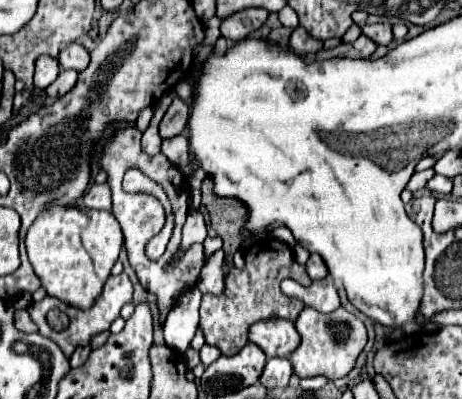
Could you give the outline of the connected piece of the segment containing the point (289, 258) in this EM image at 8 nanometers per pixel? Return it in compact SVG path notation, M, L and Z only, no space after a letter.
M263 237L253 245L243 249L245 267L231 267L225 275L225 291L221 295L203 295L201 303L201 331L205 335L205 343L217 347L223 355L235 355L247 343L247 329L255 321L263 321L269 317L283 317L295 321L303 311L303 303L299 299L285 297L279 289L279 283L285 277L295 277L297 281L311 281L305 273L305 267L293 259L293 251L287 243L275 237Z

